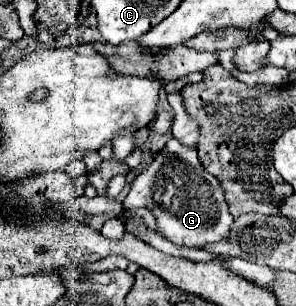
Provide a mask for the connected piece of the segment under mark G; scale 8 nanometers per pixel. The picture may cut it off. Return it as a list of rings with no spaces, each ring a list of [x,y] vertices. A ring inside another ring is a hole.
[[[169,139],[165,149],[159,151],[147,169],[135,177],[123,207],[151,207],[159,221],[159,235],[185,247],[201,247],[205,243],[227,239],[233,223],[219,181],[203,171],[197,151],[185,147],[177,139]]]

